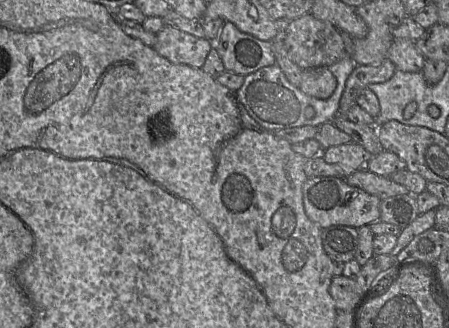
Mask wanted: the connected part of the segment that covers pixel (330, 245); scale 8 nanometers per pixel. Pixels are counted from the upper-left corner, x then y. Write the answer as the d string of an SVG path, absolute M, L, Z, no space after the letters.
M350 226L322 228L323 248L333 263L347 263L354 259L359 242L358 230Z

